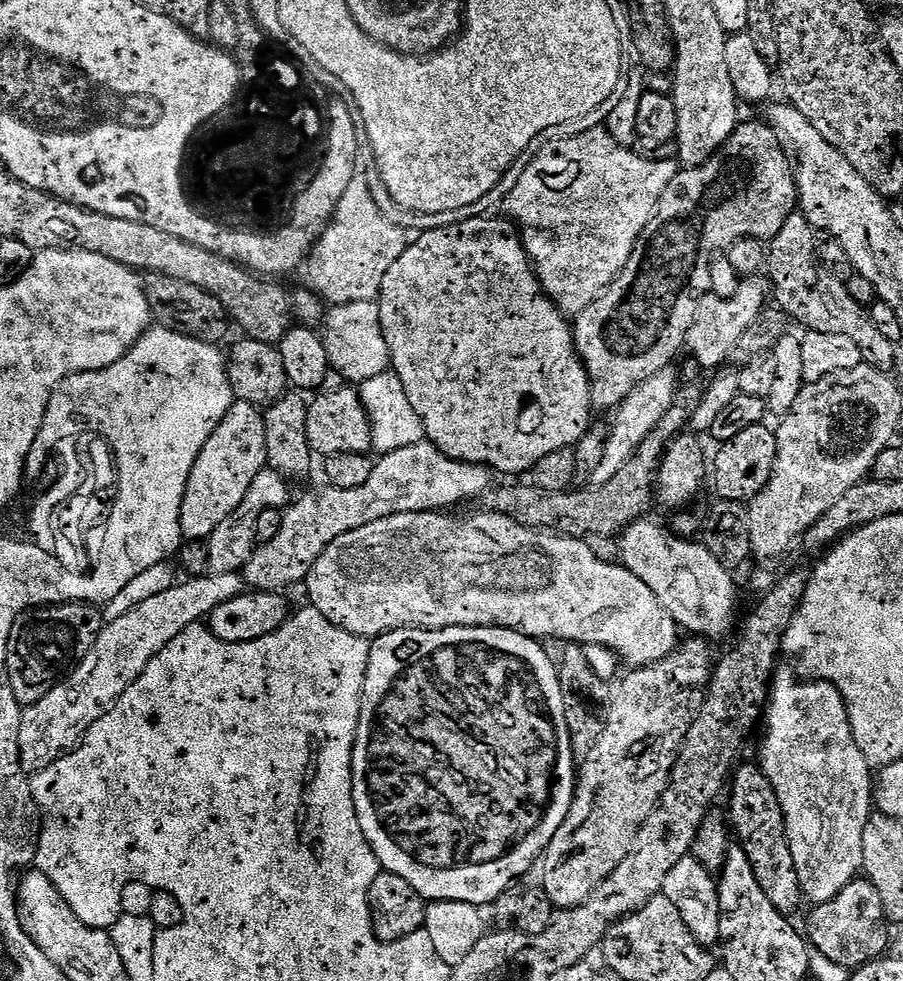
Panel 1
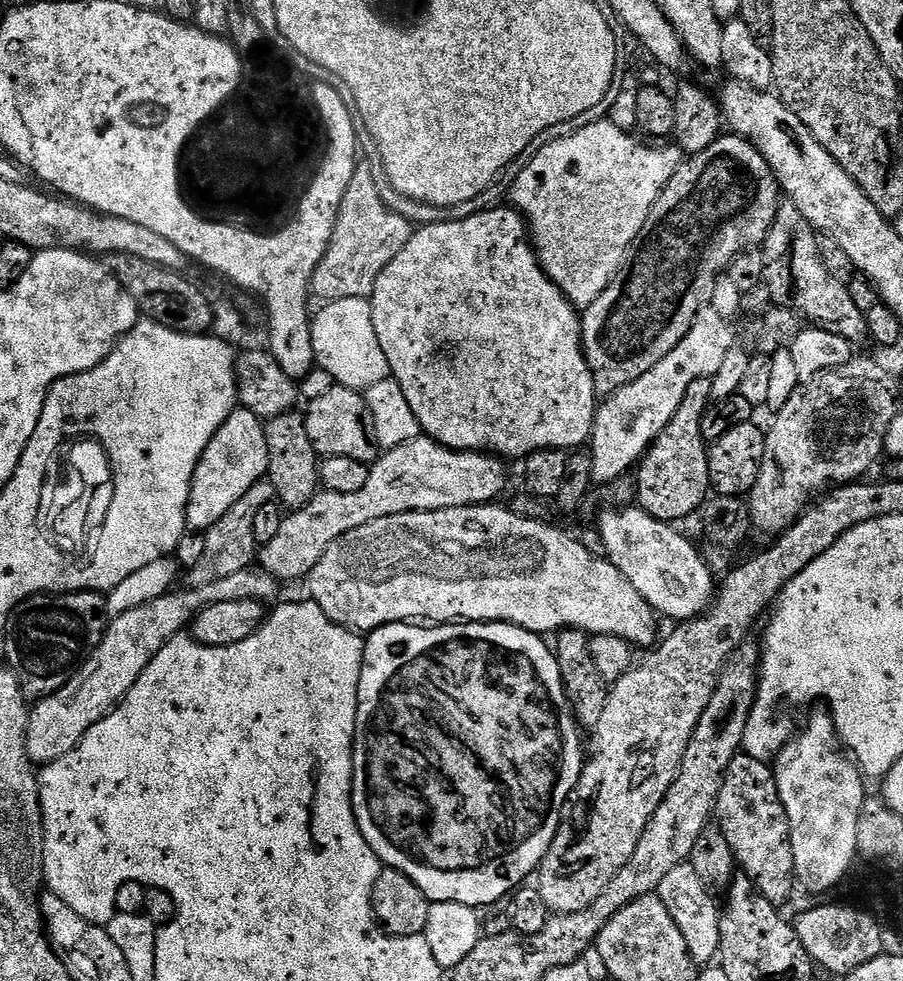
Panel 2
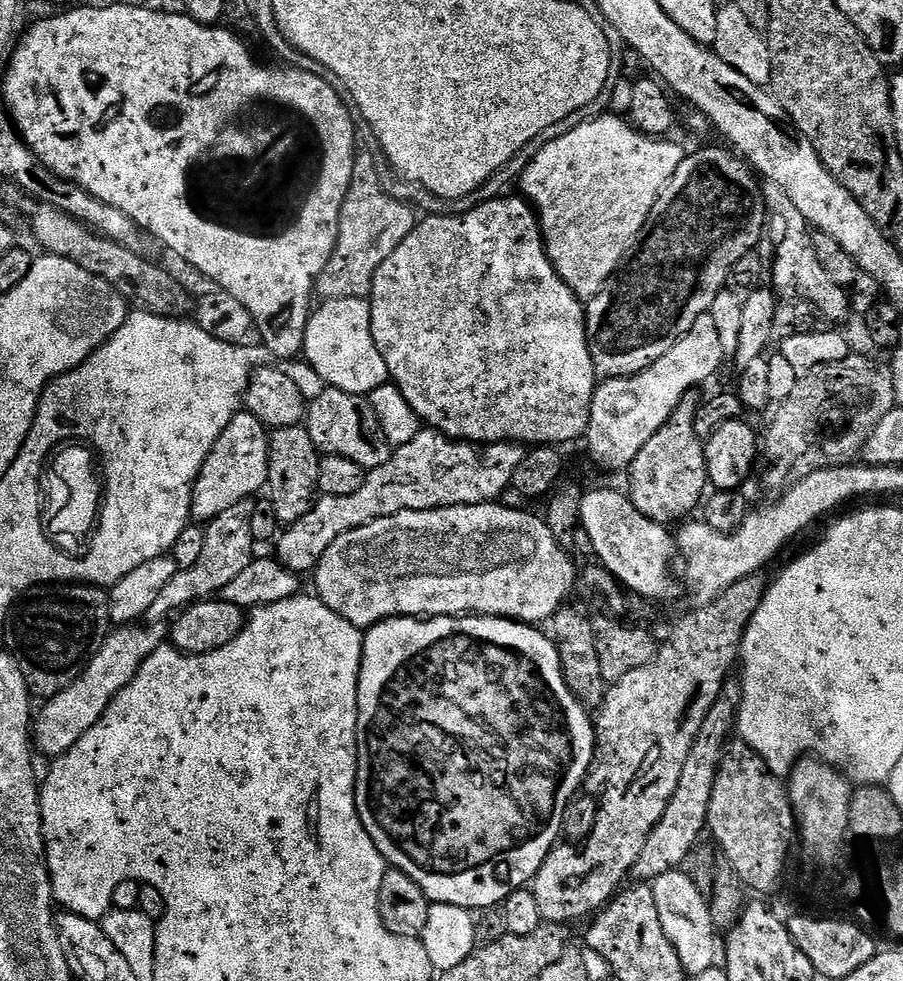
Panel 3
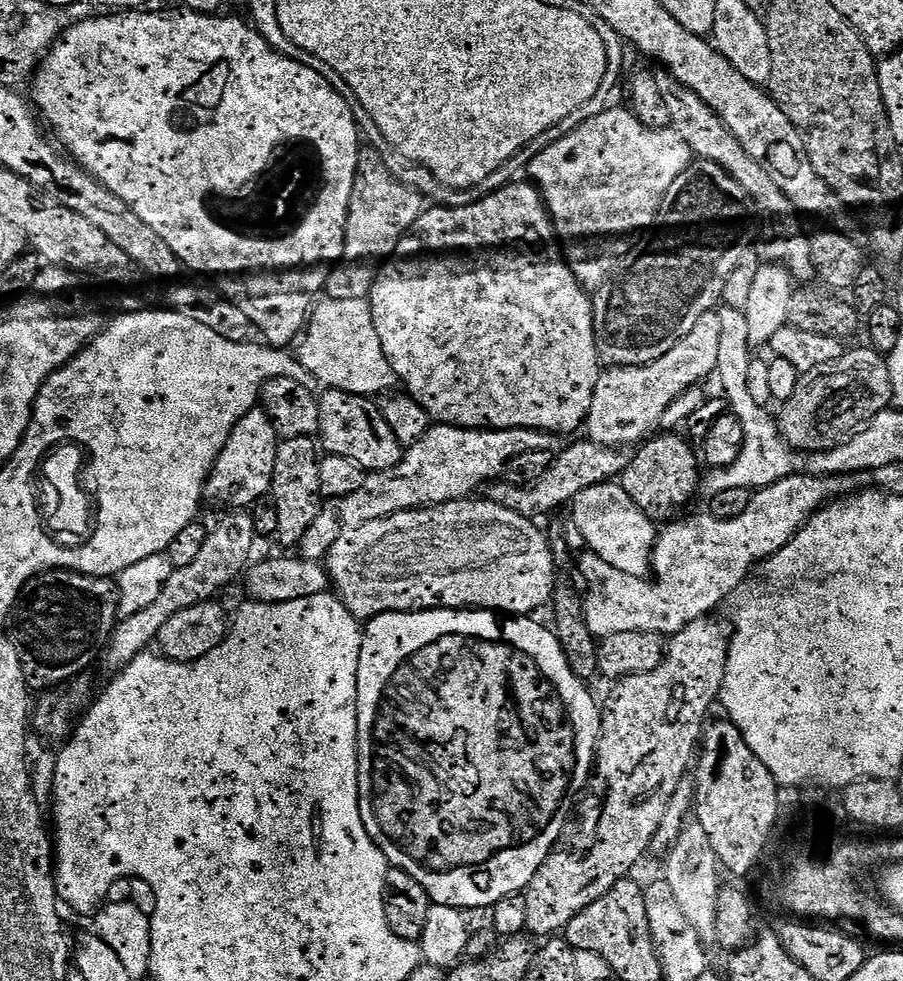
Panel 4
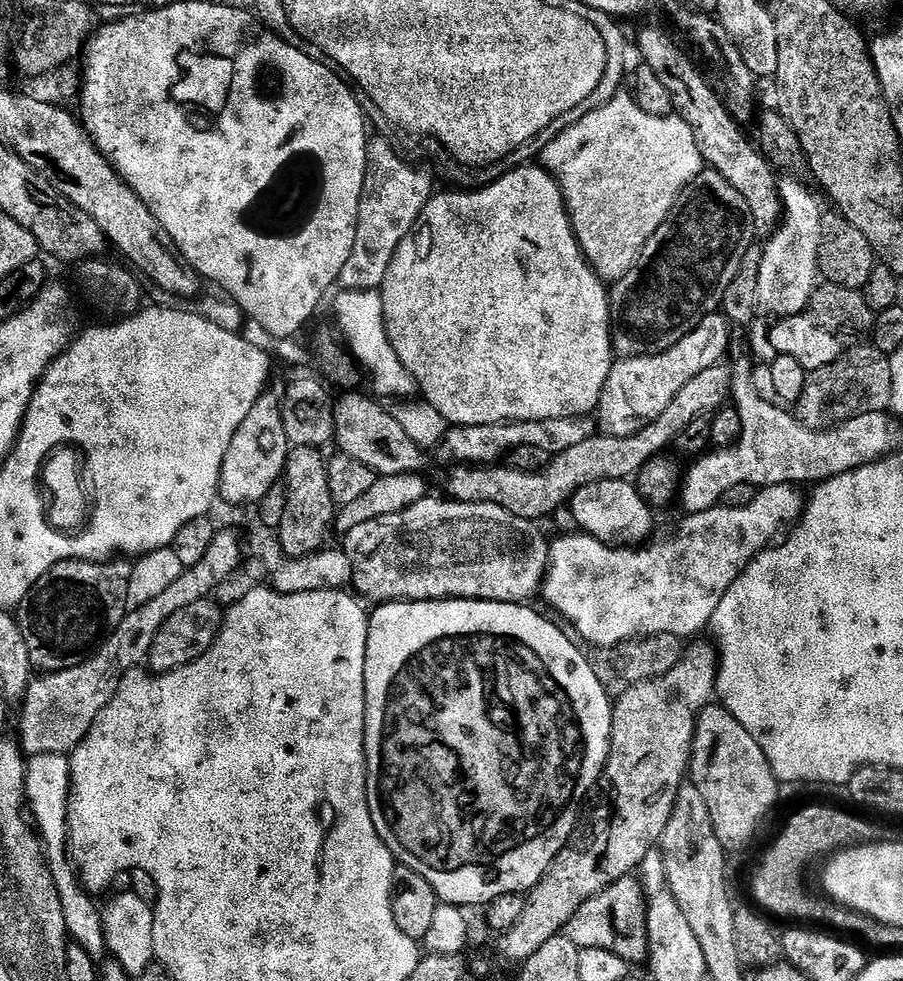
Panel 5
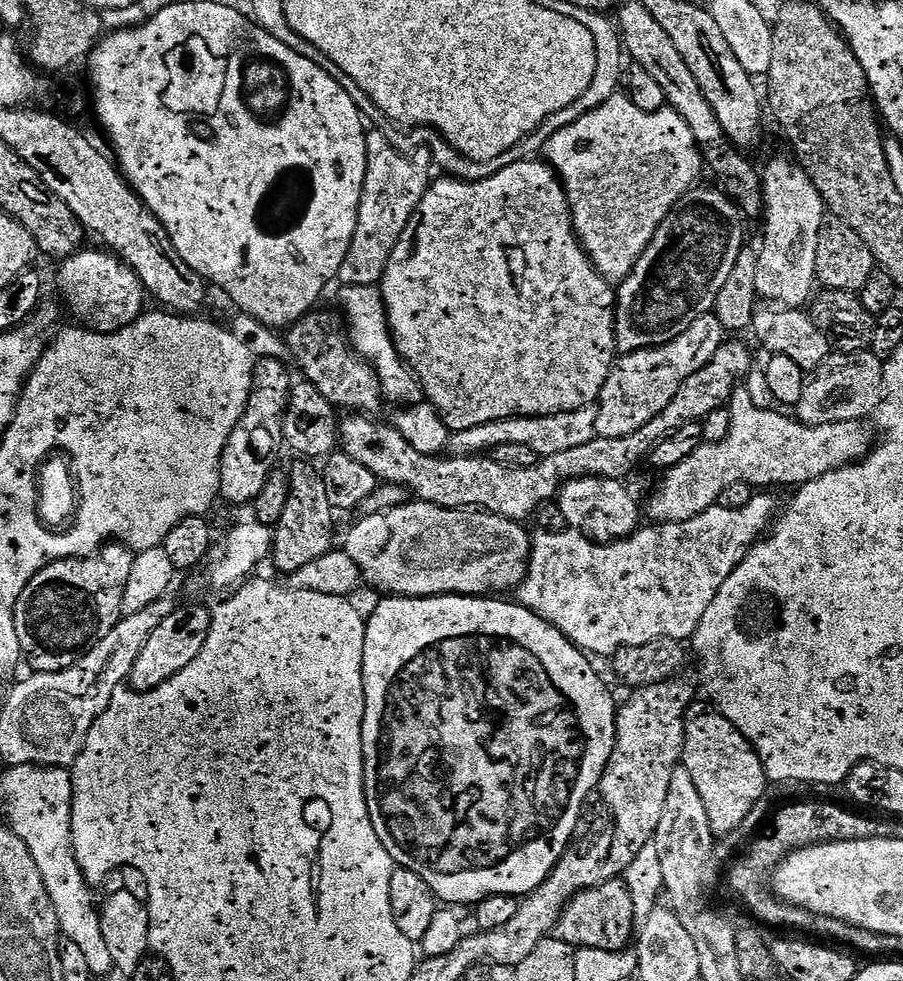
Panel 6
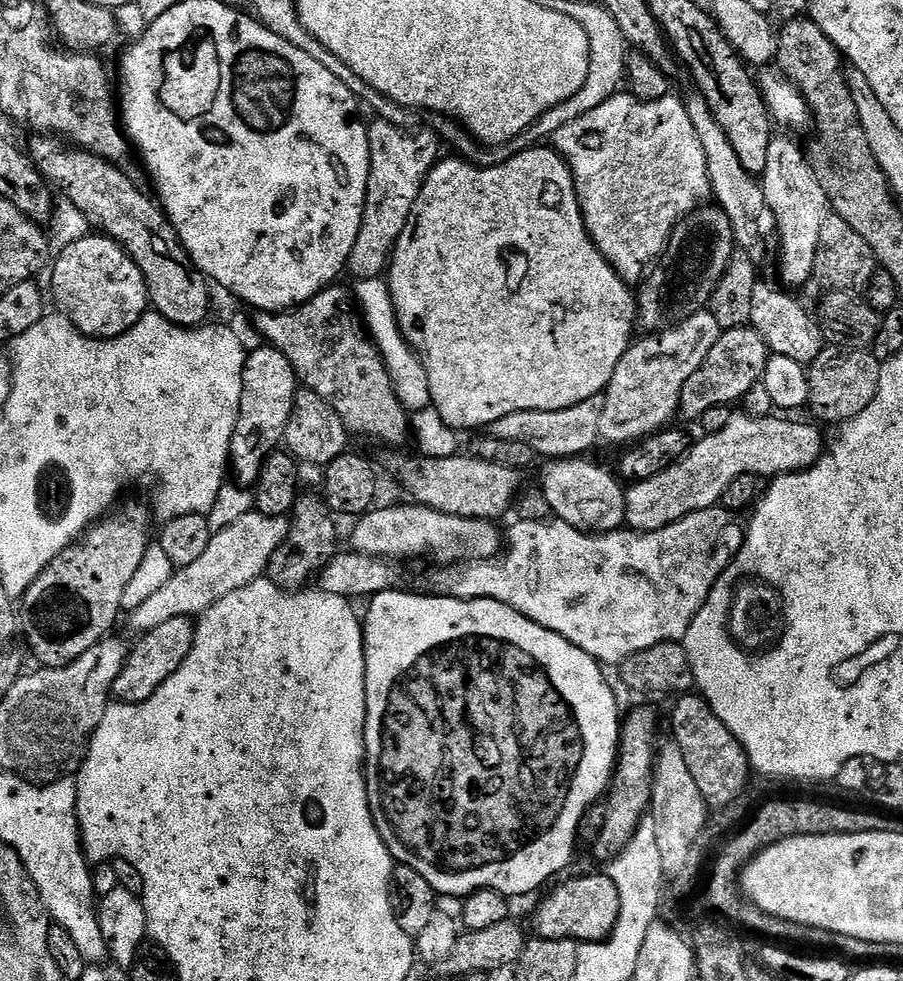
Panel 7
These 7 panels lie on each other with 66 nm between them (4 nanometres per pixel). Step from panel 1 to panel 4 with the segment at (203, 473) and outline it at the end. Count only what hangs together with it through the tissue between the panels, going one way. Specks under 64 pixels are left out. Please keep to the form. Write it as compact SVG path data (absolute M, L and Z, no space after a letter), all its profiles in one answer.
M263 407L249 410L238 426L234 426L226 446L222 446L212 467L212 475L204 484L204 500L221 504L224 510L248 510L261 503L272 490L274 458L280 449L280 441L274 422L270 422Z

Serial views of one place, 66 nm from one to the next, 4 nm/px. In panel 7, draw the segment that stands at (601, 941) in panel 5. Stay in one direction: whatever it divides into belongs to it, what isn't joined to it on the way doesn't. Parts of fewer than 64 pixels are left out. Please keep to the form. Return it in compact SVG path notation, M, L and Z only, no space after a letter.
M607 874L576 876L560 884L532 916L533 937L539 939L570 939L577 942L605 941L615 930L619 918L618 888Z

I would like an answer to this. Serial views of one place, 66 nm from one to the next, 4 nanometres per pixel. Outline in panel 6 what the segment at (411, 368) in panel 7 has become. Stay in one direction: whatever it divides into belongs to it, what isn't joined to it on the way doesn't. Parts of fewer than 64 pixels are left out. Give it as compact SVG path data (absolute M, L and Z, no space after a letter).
M354 286L341 287L340 304L344 307L343 319L346 321L348 338L352 347L363 360L372 365L380 379L380 395L393 406L405 406L422 403L426 400L419 380L413 374L407 362L398 354L392 341L392 334L388 330L388 315L384 309L384 298L380 295L379 287Z

